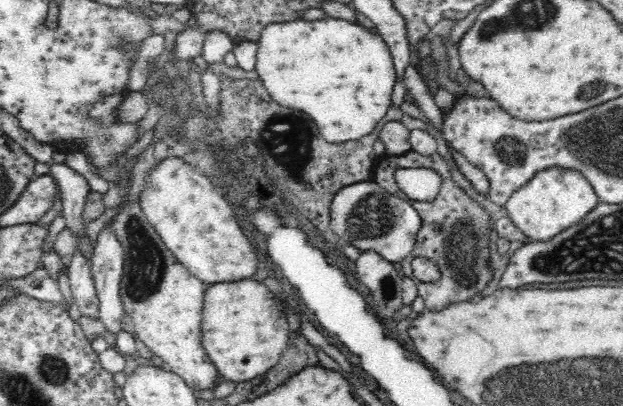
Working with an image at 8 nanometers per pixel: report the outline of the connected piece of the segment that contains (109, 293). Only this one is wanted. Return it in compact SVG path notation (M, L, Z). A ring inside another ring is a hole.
M112 220L109 224L105 224L105 226L99 230L95 244L93 244L93 254L90 256L94 286L100 306L98 318L104 323L105 330L112 334L116 334L117 331L121 330L120 323L125 314L123 301L120 297L124 264L125 254L122 245L120 244L120 240L117 239Z

